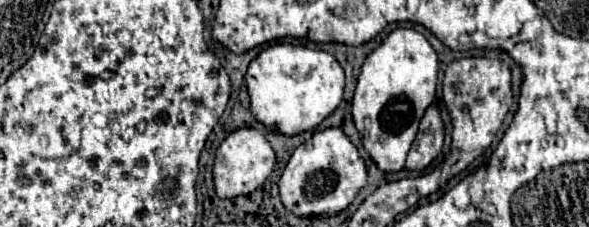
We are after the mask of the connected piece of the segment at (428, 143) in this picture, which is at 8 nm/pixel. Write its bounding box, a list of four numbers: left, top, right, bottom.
[406,104,444,170]

